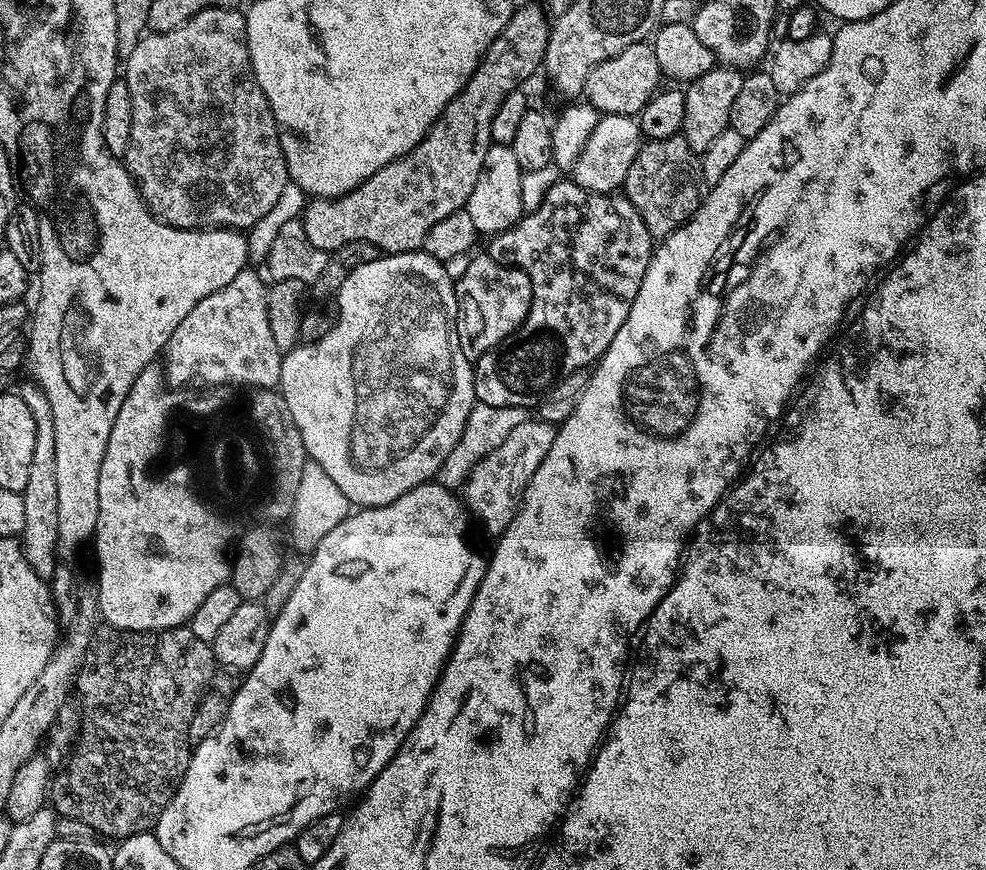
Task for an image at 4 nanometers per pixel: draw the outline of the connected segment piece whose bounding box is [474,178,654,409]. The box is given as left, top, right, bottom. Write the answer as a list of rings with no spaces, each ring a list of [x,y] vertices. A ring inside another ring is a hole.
[[[562,178],[557,184],[550,186],[550,190],[544,192],[544,201],[538,206],[536,212],[521,215],[515,224],[511,224],[504,232],[495,233],[489,240],[492,241],[486,248],[486,254],[490,258],[494,258],[499,264],[510,264],[514,268],[521,268],[526,274],[526,278],[530,278],[532,301],[526,318],[520,324],[520,329],[509,336],[507,340],[503,340],[497,348],[491,348],[489,352],[482,354],[474,361],[476,398],[479,403],[486,406],[518,406],[519,408],[531,409],[540,397],[549,388],[553,388],[562,377],[595,365],[600,355],[610,346],[610,342],[614,342],[614,334],[618,334],[618,330],[622,330],[622,322],[626,322],[626,318],[630,314],[630,306],[634,306],[634,298],[638,298],[638,286],[642,286],[646,266],[654,251],[654,238],[646,230],[646,222],[642,222],[638,210],[634,210],[634,206],[629,202],[627,196],[623,194],[598,194],[590,190],[582,190],[582,186],[578,186],[575,180]]]

